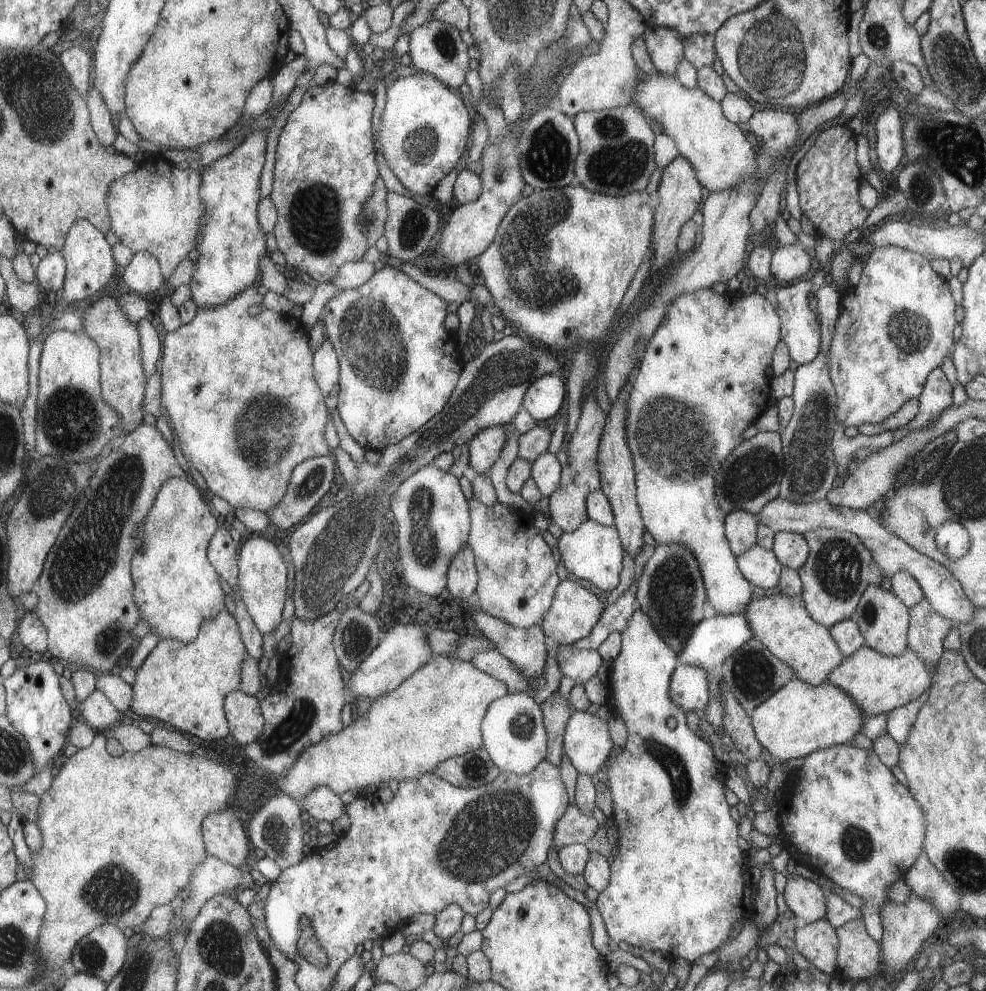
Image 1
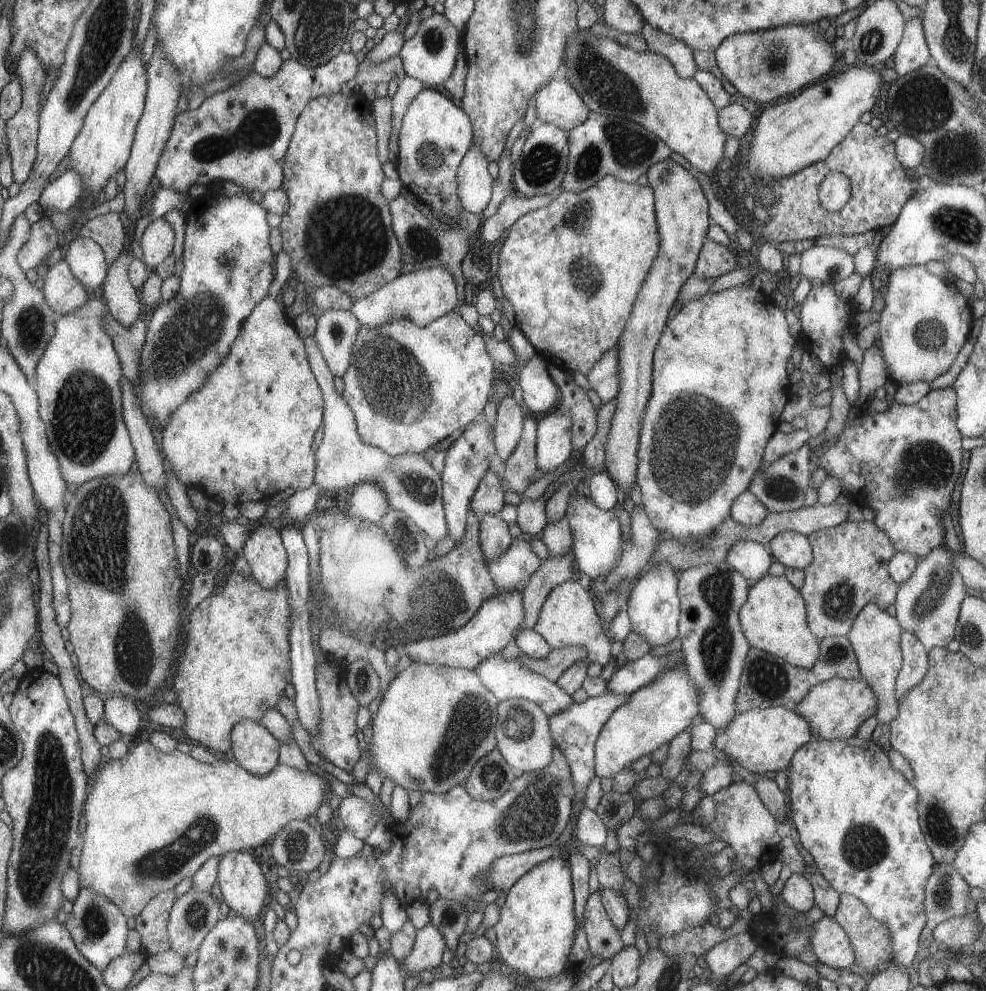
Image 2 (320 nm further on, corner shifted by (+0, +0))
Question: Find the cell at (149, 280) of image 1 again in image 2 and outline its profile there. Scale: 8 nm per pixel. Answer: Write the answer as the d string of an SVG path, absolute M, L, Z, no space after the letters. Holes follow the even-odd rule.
M163 217L151 221L141 234L143 260L151 272L173 254L175 248L175 230Z

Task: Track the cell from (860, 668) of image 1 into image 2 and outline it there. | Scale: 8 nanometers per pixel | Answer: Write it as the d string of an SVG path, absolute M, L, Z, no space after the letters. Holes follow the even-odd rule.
M859 676L857 679L832 679L813 683L809 692L795 705L793 711L804 716L811 726L812 736L819 739L853 739L857 728L875 714L879 704L872 688Z

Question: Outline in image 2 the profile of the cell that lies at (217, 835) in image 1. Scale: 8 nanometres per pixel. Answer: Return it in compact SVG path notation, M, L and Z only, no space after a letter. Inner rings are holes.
M229 851L221 859L218 883L226 904L249 922L257 921L269 901L270 884L265 878L261 864L253 858L250 851Z

